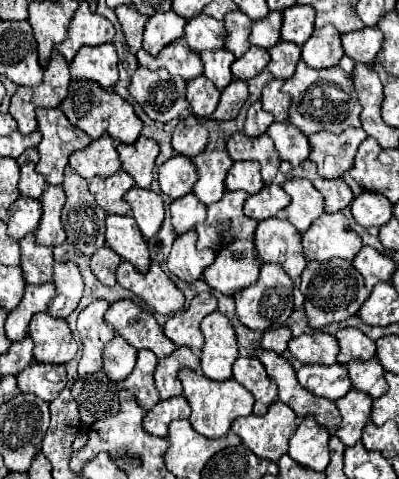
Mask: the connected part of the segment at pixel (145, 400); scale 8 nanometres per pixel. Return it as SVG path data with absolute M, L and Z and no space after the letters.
M140 350L138 352L138 362L136 362L136 368L132 370L132 374L124 380L124 388L130 390L138 404L144 408L144 410L150 410L156 406L156 402L160 400L158 396L158 390L154 386L154 368L158 364L158 358L154 356L154 352L148 352L148 350Z

